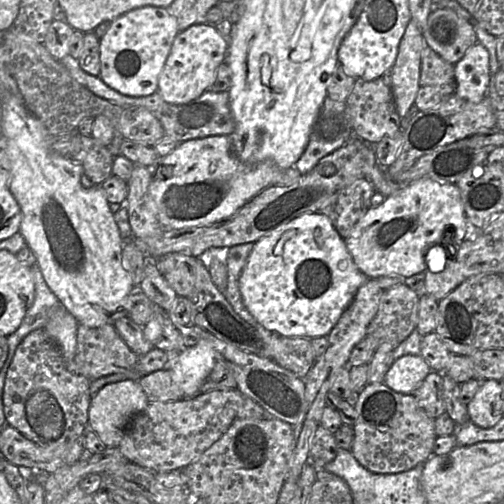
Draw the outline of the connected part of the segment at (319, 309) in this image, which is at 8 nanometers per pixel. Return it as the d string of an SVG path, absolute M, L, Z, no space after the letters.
M309 212L294 218L281 228L278 228L269 235L264 236L255 242L253 250L251 251L247 262L240 274L239 290L245 307L257 320L258 324L264 327L265 329L287 337L328 337L330 331L337 324L341 315L353 300L357 290L368 279L369 278L364 275L355 265L353 258L346 247L345 239L343 239L341 235L337 232L330 218L321 212Z

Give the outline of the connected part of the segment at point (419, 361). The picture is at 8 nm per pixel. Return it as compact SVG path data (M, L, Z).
M407 354L394 361L383 383L395 392L410 395L431 371L422 356Z

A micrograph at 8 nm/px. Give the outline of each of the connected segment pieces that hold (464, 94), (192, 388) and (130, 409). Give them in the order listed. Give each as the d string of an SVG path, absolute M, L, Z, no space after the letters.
M475 43L454 64L455 94L472 103L481 102L487 95L490 73L489 53L480 43Z
M200 340L195 346L171 355L163 370L170 371L173 382L184 397L193 397L200 393L201 385L211 373L215 362L212 343Z
M126 379L107 384L92 396L89 408L89 427L108 448L116 448L124 436L130 419L144 411L149 404L138 380Z

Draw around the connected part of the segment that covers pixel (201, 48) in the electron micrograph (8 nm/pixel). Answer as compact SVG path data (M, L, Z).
M209 23L194 24L177 34L159 76L158 93L170 104L184 105L200 97L215 80L218 67L225 62L228 38Z

